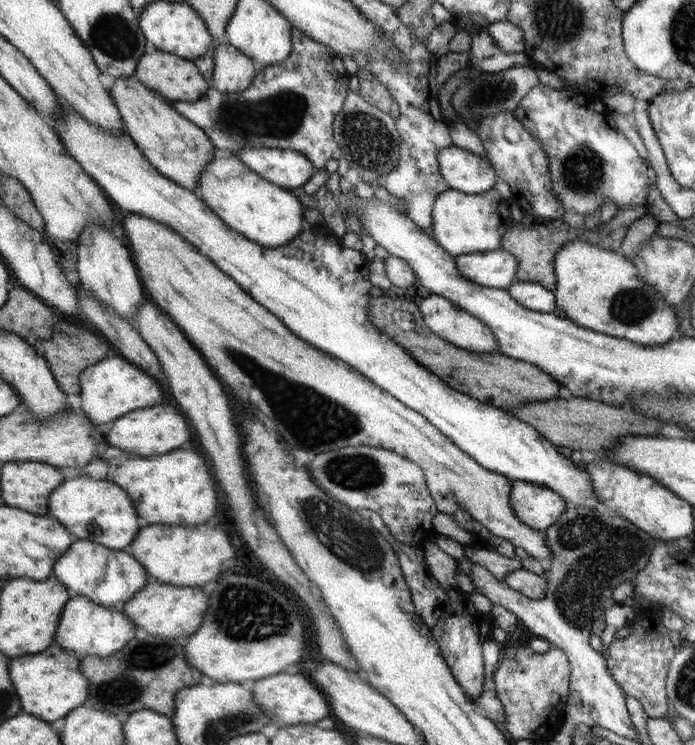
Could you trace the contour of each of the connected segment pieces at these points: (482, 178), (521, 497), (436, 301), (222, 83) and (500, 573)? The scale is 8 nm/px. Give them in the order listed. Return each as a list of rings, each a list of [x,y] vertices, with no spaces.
[[[448,146],[438,153],[441,176],[449,184],[450,189],[466,194],[482,194],[494,188],[499,179],[496,168],[489,160],[482,159],[458,148]]]
[[[520,480],[512,482],[509,502],[522,524],[542,531],[550,528],[568,507],[565,499],[553,490]]]
[[[429,293],[420,303],[425,325],[454,346],[474,353],[497,351],[493,330],[481,319],[462,310],[450,299]]]
[[[217,44],[213,49],[214,88],[228,94],[242,92],[249,88],[257,76],[253,59],[241,50],[228,44]]]
[[[477,542],[473,545],[466,545],[466,556],[475,563],[485,566],[495,577],[503,581],[511,572],[520,570],[522,564],[520,558],[510,558],[498,554],[494,549]]]

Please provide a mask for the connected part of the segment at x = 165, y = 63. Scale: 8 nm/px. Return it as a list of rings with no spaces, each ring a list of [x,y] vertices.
[[[149,48],[138,61],[136,77],[140,82],[145,83],[150,90],[157,91],[157,94],[169,101],[194,102],[202,98],[204,92],[208,90],[207,78],[204,78],[198,69],[196,63],[190,59]]]

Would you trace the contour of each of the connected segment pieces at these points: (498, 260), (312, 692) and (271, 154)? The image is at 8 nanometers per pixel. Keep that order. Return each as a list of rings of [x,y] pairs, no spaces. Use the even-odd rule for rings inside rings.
[[[498,248],[489,253],[477,252],[455,256],[462,276],[479,286],[506,289],[518,281],[517,258]]]
[[[273,674],[272,676],[261,678],[254,684],[253,694],[255,702],[264,710],[269,719],[276,725],[282,724],[312,724],[318,722],[330,714],[329,703],[326,695],[302,674]]]
[[[245,148],[236,156],[250,171],[286,189],[299,190],[314,172],[310,159],[294,150]]]

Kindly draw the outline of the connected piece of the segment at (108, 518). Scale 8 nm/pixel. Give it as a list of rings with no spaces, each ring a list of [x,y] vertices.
[[[83,474],[76,478],[68,478],[52,493],[49,494],[49,512],[48,514],[58,519],[77,539],[91,540],[102,546],[106,546],[110,550],[122,550],[124,546],[132,544],[136,540],[137,532],[141,529],[143,521],[137,515],[137,509],[133,505],[133,499],[122,490],[120,486],[116,486],[114,481],[94,479]]]

